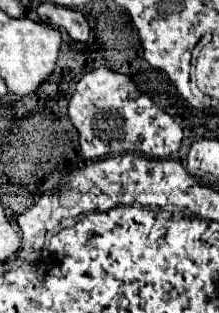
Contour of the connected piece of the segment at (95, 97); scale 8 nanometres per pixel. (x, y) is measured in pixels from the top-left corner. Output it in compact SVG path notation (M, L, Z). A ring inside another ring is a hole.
M97 67L81 77L81 81L77 83L75 93L69 101L69 119L73 121L73 125L79 131L83 159L99 159L109 153L127 153L127 151L137 151L147 157L167 157L179 149L181 139L183 139L183 131L173 121L171 115L161 111L149 97L139 95L127 75L123 75L119 71L111 71L107 67Z

